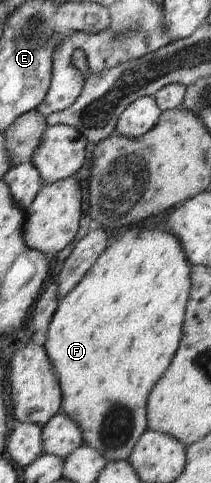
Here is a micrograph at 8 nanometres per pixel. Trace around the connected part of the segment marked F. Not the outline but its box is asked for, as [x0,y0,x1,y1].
[42,225,192,461]

